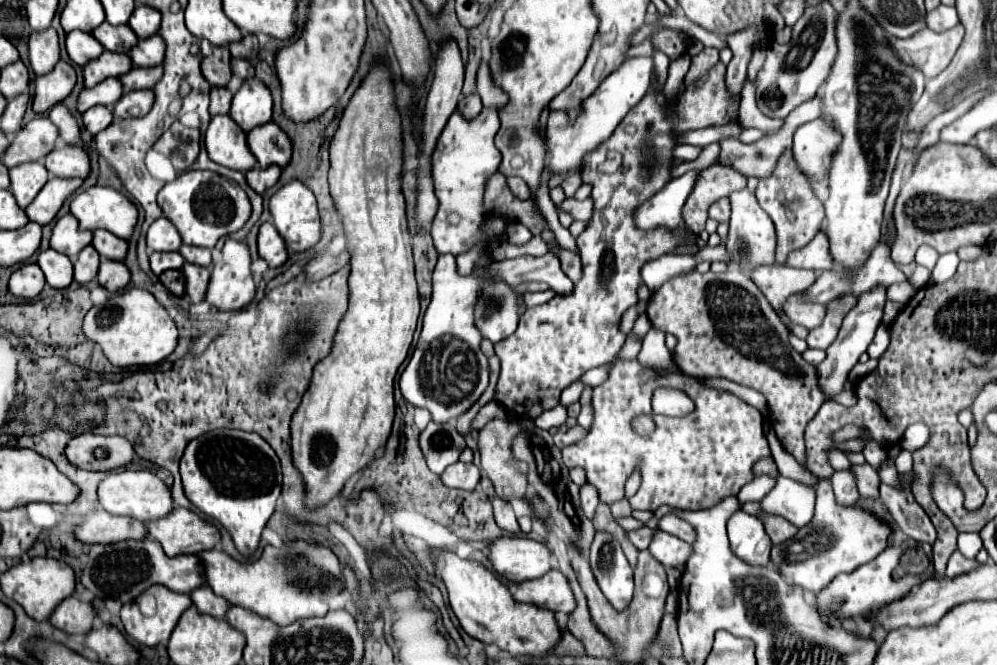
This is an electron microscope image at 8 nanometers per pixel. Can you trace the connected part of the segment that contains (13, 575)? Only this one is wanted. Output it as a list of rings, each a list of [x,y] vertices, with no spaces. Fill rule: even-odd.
[[[33,558],[29,562],[21,562],[17,566],[13,566],[11,570],[7,570],[1,576],[1,586],[7,598],[15,600],[17,604],[21,604],[25,608],[25,612],[41,622],[47,620],[51,616],[51,612],[67,598],[75,592],[75,572],[71,566],[67,566],[61,560],[55,558]]]

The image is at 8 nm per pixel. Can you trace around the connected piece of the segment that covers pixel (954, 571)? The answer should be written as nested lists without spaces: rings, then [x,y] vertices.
[[[955,550],[949,558],[949,564],[947,564],[947,578],[955,578],[955,576],[961,576],[961,574],[967,574],[971,570],[975,570],[979,566],[977,560],[969,560],[965,558],[959,550]]]

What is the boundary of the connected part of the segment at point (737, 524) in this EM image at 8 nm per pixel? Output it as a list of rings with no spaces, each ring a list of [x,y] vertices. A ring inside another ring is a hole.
[[[737,510],[727,524],[729,542],[733,552],[751,564],[769,564],[771,542],[765,532],[763,520],[759,516],[751,516],[743,510]]]

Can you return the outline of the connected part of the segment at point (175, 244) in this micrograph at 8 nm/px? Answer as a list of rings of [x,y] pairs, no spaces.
[[[159,218],[149,226],[147,232],[147,248],[157,250],[157,252],[173,252],[179,250],[181,246],[181,236],[175,230],[175,226],[167,218]]]

